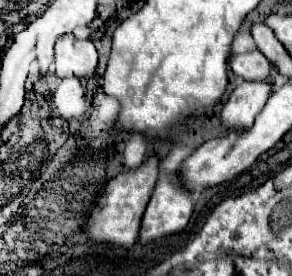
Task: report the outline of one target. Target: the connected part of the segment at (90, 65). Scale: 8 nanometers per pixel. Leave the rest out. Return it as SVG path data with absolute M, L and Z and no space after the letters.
M62 35L56 41L56 75L58 77L90 77L96 71L98 53L90 39Z

